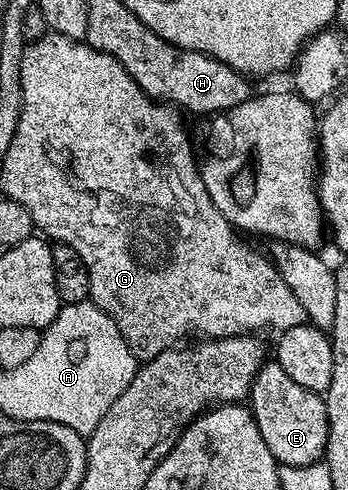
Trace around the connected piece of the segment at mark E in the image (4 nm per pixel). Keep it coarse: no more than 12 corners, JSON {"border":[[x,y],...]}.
{"border":[[275,361],[250,410],[280,465],[323,460],[328,414]]}

